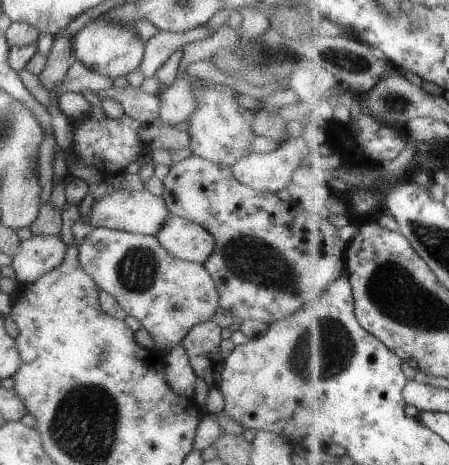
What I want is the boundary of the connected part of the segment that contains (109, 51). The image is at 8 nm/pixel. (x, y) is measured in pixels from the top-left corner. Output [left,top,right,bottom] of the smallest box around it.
[72,18,144,80]

